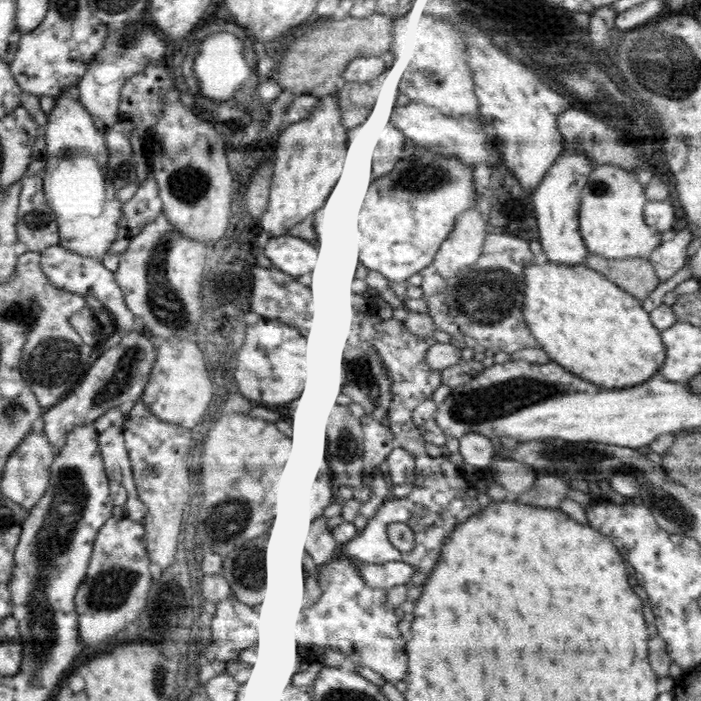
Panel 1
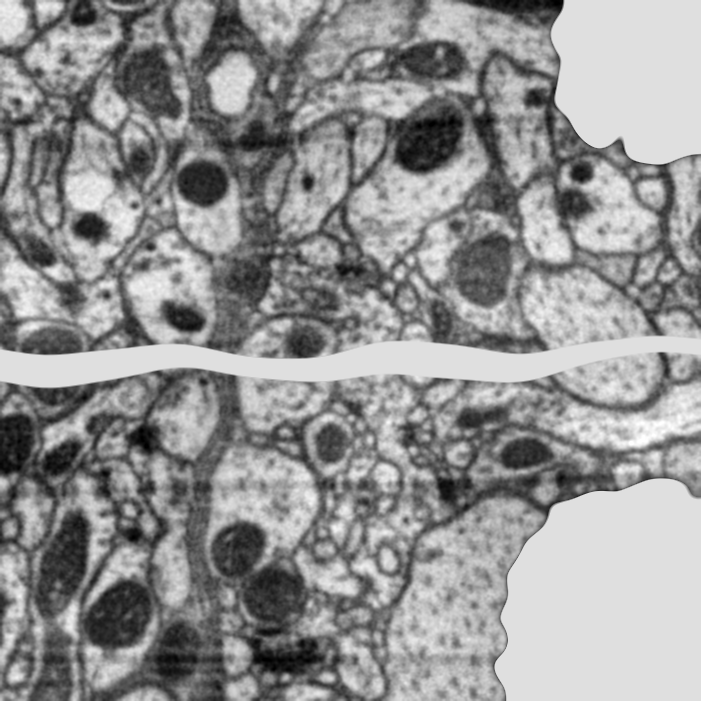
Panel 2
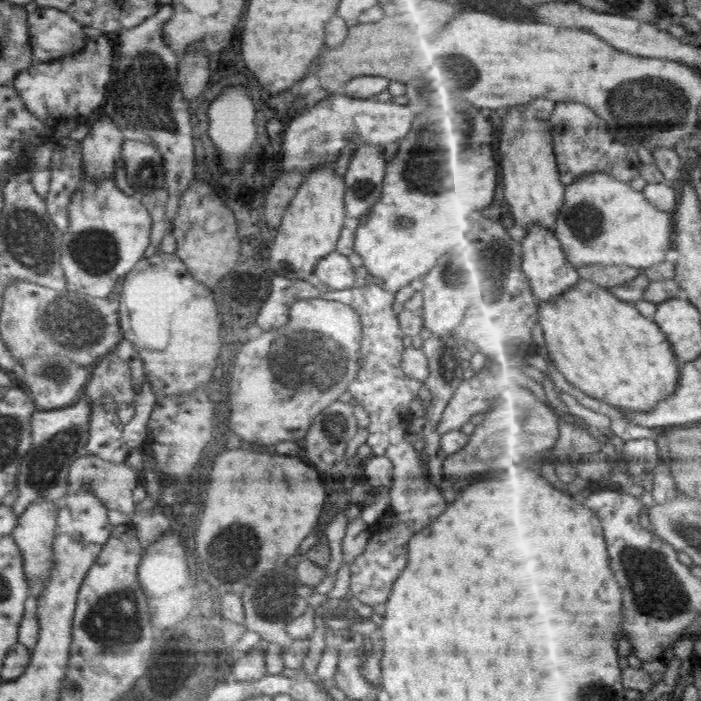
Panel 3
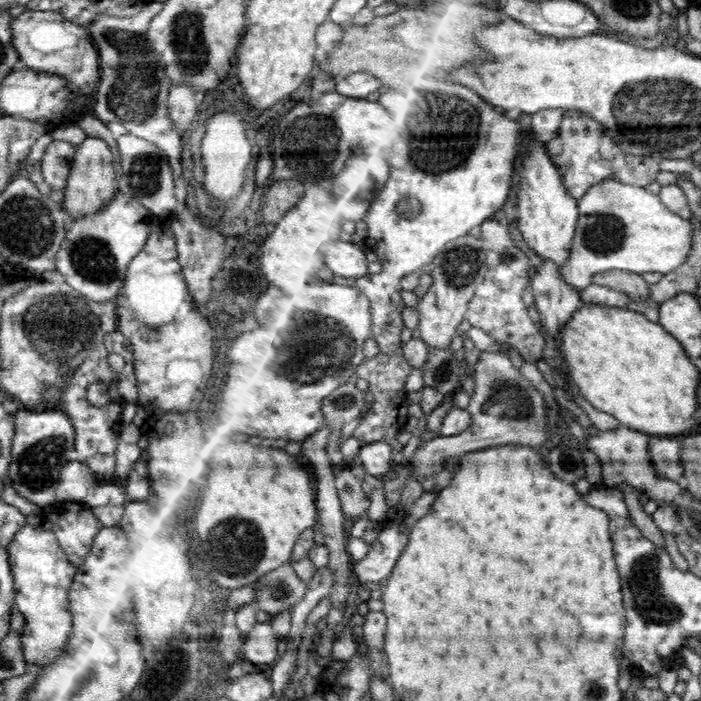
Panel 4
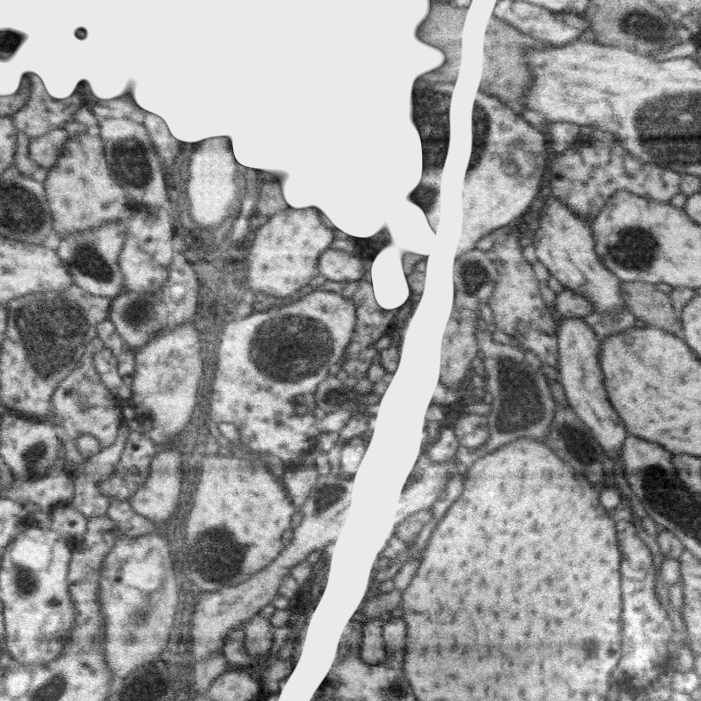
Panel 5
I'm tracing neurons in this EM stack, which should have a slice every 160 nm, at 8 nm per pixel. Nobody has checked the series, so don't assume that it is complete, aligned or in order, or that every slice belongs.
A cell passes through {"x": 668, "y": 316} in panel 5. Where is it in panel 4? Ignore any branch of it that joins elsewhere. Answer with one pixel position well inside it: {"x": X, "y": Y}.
{"x": 634, "y": 285}

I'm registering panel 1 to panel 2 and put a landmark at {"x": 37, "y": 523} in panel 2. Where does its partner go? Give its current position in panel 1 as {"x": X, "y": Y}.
{"x": 30, "y": 505}

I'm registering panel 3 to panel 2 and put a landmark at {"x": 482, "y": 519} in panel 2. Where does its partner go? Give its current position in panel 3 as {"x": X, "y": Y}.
{"x": 483, "y": 513}

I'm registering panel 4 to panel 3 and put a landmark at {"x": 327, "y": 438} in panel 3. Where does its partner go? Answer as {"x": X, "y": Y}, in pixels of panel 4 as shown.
{"x": 328, "y": 424}

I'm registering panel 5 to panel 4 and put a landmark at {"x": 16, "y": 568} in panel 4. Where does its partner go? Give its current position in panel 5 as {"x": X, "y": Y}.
{"x": 7, "y": 559}

